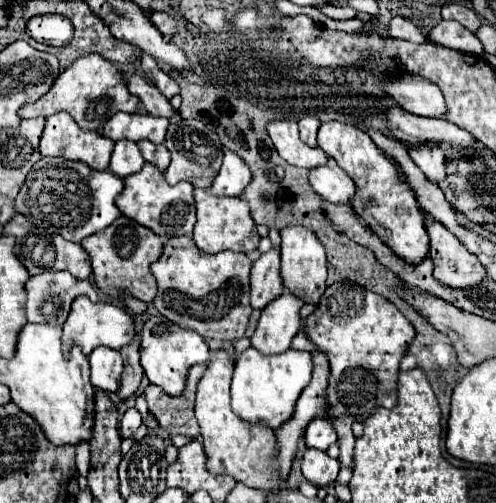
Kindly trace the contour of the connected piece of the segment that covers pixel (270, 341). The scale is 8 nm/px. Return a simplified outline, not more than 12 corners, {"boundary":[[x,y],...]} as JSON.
{"boundary":[[290,292],[260,316],[252,346],[282,354],[300,330],[304,302]]}

